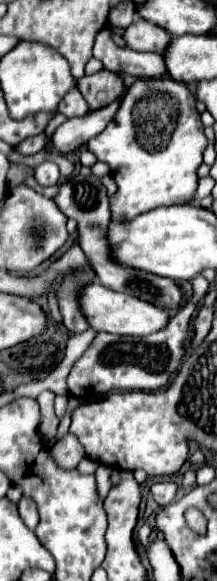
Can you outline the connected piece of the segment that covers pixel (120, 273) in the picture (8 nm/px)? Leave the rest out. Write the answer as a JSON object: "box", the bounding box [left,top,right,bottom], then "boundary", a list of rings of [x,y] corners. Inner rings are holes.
{"box":[55,174,181,310],"boundary":[[[81,174],[71,176],[65,184],[59,186],[59,194],[57,194],[55,202],[67,218],[77,220],[77,224],[79,224],[79,244],[81,244],[83,252],[87,254],[93,270],[97,272],[97,280],[103,286],[113,288],[115,292],[125,292],[125,294],[137,296],[137,298],[147,300],[147,302],[151,302],[159,308],[177,310],[181,306],[181,290],[173,280],[151,276],[147,272],[137,272],[135,268],[127,268],[127,266],[119,264],[117,260],[113,260],[111,246],[105,238],[107,226],[111,222],[111,210],[109,210],[107,192],[105,192],[105,188],[103,188],[103,184],[99,182],[97,176],[81,176]]]}

